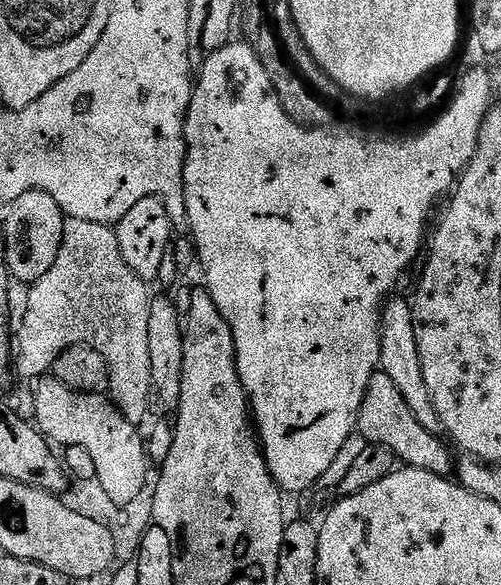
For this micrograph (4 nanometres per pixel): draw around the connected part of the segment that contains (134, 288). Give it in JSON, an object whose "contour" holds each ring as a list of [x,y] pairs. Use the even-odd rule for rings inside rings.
{"contour":[[[66,217],[63,221],[63,241],[61,242],[61,250],[57,254],[57,262],[53,262],[53,270],[49,270],[49,274],[45,274],[45,278],[41,278],[36,284],[30,285],[27,296],[27,309],[23,312],[23,325],[17,328],[17,372],[24,376],[30,382],[38,381],[40,378],[46,377],[50,373],[51,368],[55,365],[55,360],[65,350],[69,350],[69,346],[77,346],[84,344],[93,350],[97,350],[97,354],[101,354],[101,358],[105,358],[105,362],[109,366],[109,374],[111,375],[111,386],[113,389],[113,402],[121,410],[121,414],[125,414],[125,418],[129,423],[136,426],[142,425],[142,420],[146,418],[147,411],[153,404],[153,389],[150,374],[149,360],[149,316],[150,306],[153,299],[153,292],[150,292],[149,284],[143,281],[129,268],[125,262],[125,258],[121,254],[121,246],[118,245],[116,229],[114,227],[98,224],[97,222],[85,222],[81,218]]]}

